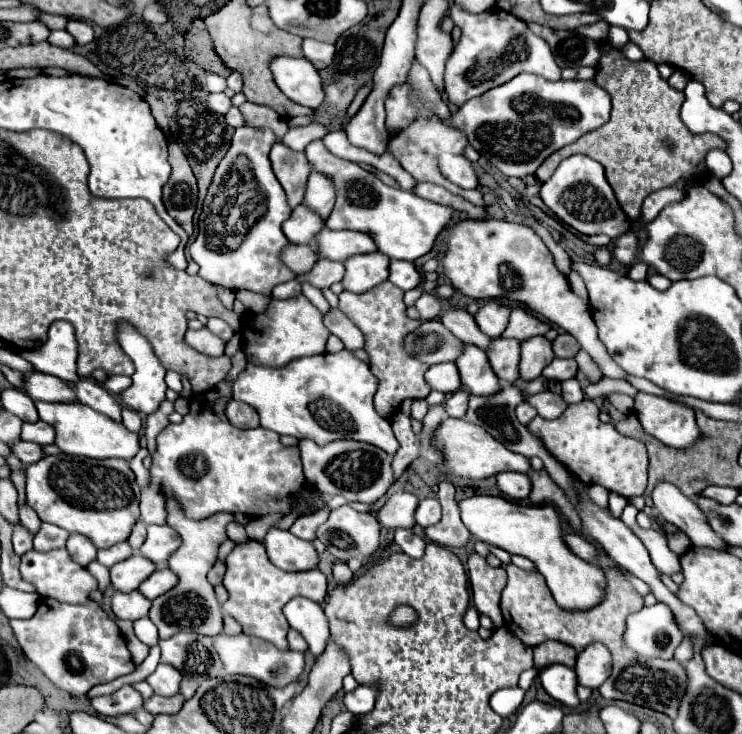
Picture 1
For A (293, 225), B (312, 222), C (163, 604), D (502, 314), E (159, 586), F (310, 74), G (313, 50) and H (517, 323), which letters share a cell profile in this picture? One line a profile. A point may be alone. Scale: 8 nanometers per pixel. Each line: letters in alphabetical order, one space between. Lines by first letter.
A B
C
D
E
F
G
H

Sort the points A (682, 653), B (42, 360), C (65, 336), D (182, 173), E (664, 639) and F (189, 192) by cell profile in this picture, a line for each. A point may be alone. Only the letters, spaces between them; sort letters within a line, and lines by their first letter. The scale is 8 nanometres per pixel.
A
B C
D F
E

